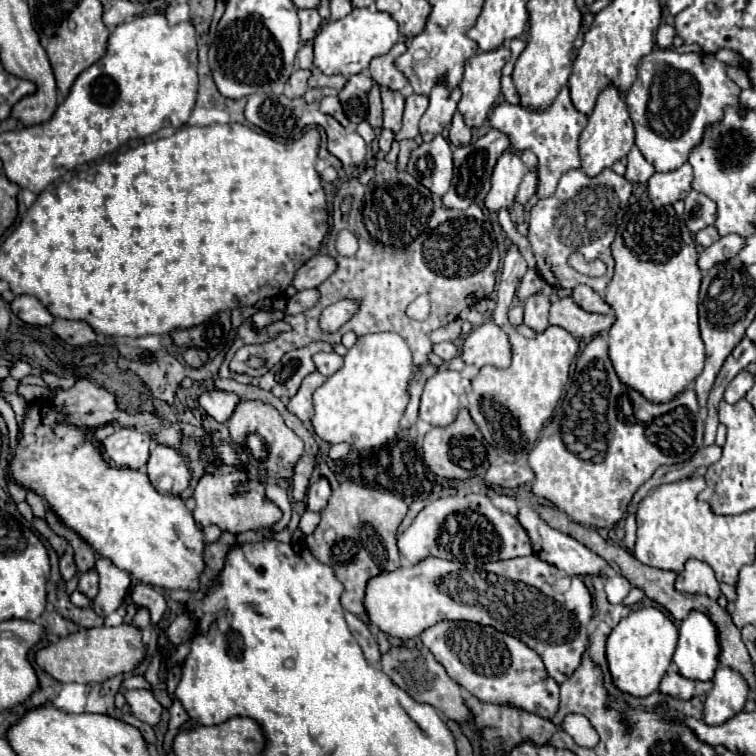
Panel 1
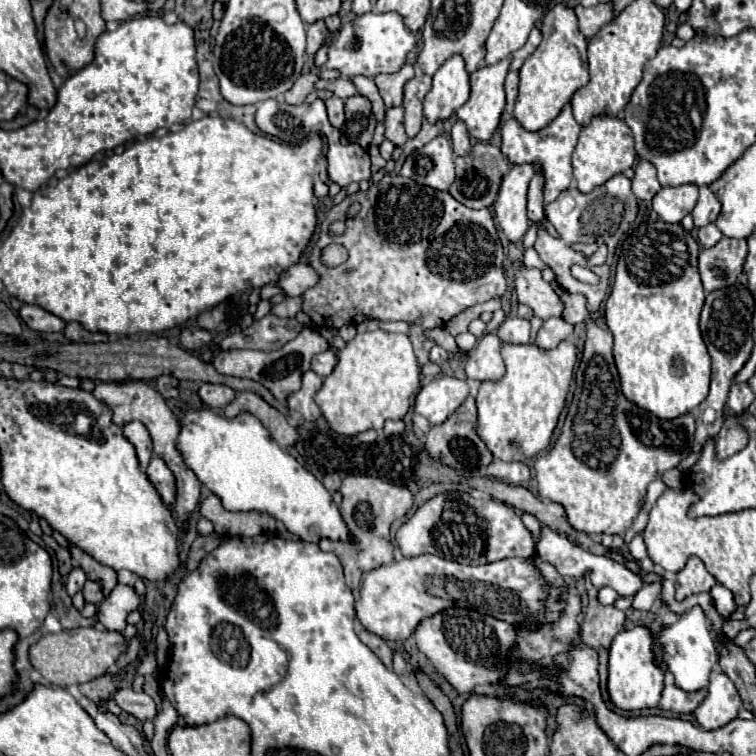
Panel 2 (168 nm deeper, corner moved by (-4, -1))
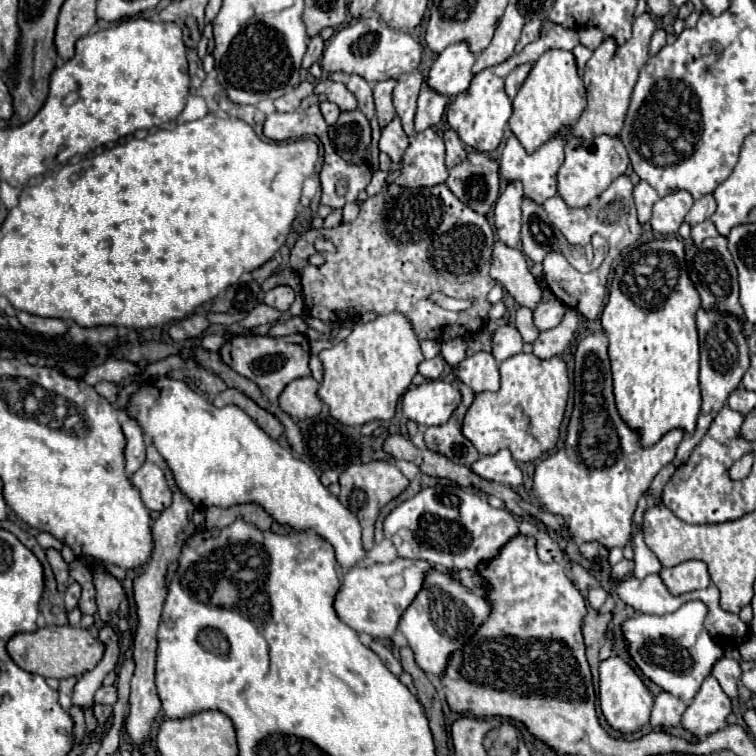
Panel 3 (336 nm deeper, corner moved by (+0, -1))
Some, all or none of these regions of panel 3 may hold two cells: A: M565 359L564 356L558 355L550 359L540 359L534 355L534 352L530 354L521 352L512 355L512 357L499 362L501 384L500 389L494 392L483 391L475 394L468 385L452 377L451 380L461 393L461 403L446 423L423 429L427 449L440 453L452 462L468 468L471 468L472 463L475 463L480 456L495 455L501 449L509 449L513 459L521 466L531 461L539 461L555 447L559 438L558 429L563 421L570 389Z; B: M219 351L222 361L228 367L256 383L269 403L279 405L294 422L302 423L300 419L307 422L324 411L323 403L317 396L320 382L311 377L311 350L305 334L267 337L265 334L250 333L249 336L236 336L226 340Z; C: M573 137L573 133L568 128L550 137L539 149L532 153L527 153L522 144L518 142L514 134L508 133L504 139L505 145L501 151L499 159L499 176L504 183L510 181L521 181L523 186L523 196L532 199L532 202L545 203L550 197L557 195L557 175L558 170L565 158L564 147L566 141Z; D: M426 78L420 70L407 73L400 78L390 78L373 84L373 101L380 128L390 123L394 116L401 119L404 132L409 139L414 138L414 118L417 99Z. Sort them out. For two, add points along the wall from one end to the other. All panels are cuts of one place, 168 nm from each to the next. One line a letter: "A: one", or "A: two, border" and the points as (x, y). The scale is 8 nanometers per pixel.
A: two, border (475, 394), (471, 404), (464, 413), (460, 429), (463, 436), (471, 442), (481, 455)
B: two, border (310, 376), (294, 378), (279, 394), (278, 404)
C: one
D: two, border (398, 79), (392, 90), (392, 104), (397, 115)

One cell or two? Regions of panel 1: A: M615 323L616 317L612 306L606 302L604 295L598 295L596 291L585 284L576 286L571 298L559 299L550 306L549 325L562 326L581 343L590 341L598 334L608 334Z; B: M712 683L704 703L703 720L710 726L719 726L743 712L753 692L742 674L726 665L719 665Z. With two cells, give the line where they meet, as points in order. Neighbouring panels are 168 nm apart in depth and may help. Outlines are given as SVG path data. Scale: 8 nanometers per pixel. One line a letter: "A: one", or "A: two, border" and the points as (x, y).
A: two, border (571, 299), (587, 311), (612, 313)
B: one

